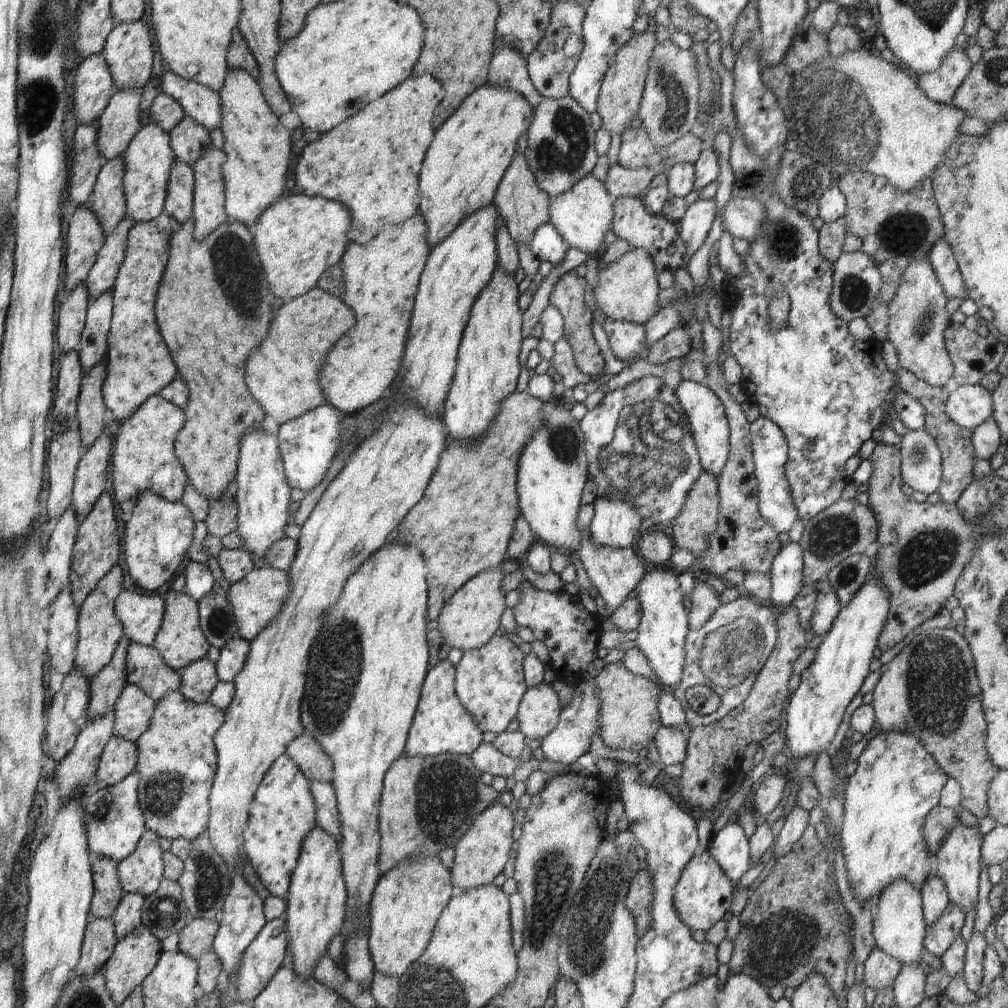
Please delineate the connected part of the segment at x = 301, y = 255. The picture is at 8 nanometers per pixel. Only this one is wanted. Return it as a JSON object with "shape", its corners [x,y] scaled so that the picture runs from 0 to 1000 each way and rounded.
{"shape":[[[298,191],[269,202],[245,227],[251,234],[267,289],[284,301],[313,285],[318,270],[336,261],[347,242],[348,222],[339,202]]]}

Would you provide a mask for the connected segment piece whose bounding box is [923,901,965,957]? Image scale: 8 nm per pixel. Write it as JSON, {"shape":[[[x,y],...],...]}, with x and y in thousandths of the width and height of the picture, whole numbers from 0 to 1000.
{"shape":[[[944,894],[939,897],[931,913],[920,918],[917,938],[923,946],[934,949],[943,939],[944,934],[952,928],[957,905]]]}

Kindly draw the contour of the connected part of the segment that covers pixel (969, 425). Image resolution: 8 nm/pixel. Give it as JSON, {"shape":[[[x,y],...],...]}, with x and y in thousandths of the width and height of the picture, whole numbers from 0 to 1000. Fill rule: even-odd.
{"shape":[[[971,381],[945,384],[938,406],[950,423],[964,428],[984,413],[983,388]]]}

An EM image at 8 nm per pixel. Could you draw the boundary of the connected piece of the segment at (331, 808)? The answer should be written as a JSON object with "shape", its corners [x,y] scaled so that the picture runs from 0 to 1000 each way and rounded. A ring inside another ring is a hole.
{"shape":[[[308,774],[309,787],[313,794],[314,818],[319,820],[334,836],[338,834],[337,809],[330,780],[325,775]]]}

